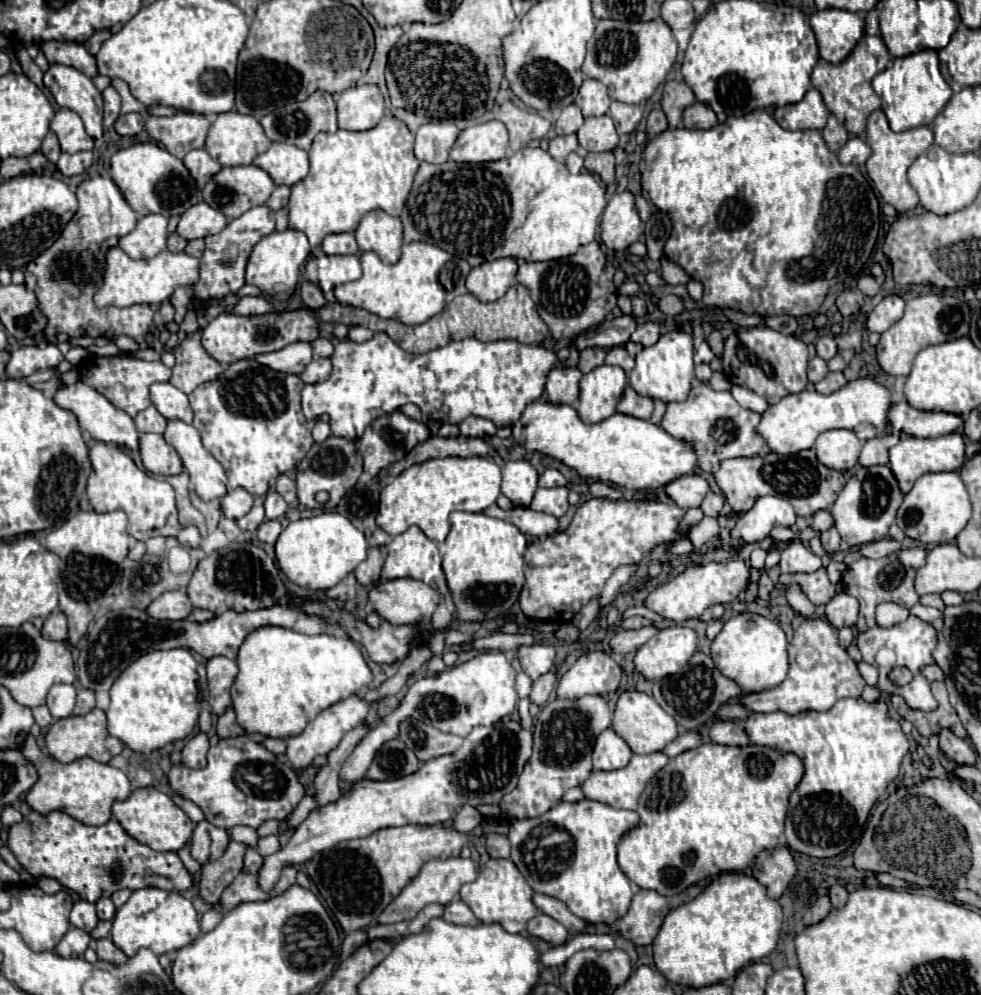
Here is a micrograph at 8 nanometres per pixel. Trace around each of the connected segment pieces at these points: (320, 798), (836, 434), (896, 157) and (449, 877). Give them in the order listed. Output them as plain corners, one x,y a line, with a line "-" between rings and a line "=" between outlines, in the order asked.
359,724
355,730
351,730
341,742
339,746
329,752
329,762
321,768
321,772
317,774
315,778
315,788
317,788
317,802
319,806
325,806
329,802
335,802
339,800
341,792
339,792
339,770
341,770
341,764
345,762
345,758
353,752
353,748
359,744
359,740
367,734
369,730
=
827,430
815,442
817,460
833,470
851,470
861,452
861,440
851,430
=
875,110
867,120
867,144
873,150
873,154
867,160
867,174
875,182
875,188
879,190
881,198
887,204
891,204
897,212
913,210
919,204
919,198
917,198
917,192
907,182
907,168
913,164
915,158
919,158
933,144
931,128
919,126
897,134
889,128
883,110
=
447,858
447,860
429,860
421,872
405,886
405,890
383,910
383,914
379,916
381,924
393,924
393,922
403,922
403,920
413,920
417,916
417,912
431,904
449,904
455,894
459,892
459,888
467,882
473,882
477,878
477,868
475,864
467,858

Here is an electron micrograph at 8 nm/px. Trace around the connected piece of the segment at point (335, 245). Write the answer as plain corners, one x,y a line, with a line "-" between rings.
351,232
347,234
329,234
323,240
323,252
325,254
359,254
355,236

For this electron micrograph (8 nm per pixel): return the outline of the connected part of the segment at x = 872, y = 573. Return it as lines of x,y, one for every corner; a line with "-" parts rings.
915,546
915,548
907,548
907,550
899,550
897,554
889,554
885,558
879,560
871,560
871,558
859,558
857,562
853,562
847,572
843,574
843,586
845,592
855,596
861,604
861,616
857,620
857,630
869,630
869,626
875,626
875,606
879,602
897,602
905,608
911,608
913,604
919,602
919,596
913,588
913,580
915,580
915,568
913,566
921,566
925,560
925,548

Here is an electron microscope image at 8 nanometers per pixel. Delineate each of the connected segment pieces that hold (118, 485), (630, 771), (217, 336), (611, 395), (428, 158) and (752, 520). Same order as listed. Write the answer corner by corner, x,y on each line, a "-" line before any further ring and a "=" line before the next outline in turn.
97,442
89,450
89,460
93,464
93,472
87,480
87,496
95,512
103,510
123,510
127,514
127,532
135,540
147,540
151,536
175,536
183,546
199,548
201,534
195,526
179,526
177,508
175,508
175,492
171,484
161,478
151,478
147,472
139,470
135,462
115,444
=
653,752
653,754
645,754
639,756
635,754
629,762
629,766
621,768
621,770
611,770
611,772
591,772
591,776
585,780
585,784
581,786
585,792
585,798
589,800
597,800
603,804
609,804
613,808
627,808
627,810
637,810
637,800
641,796
641,792
645,790
647,782
653,778
653,774
657,774
657,770
661,770
671,758
663,752
=
305,310
279,312
279,314
269,312
255,318
223,312
201,330
201,344
205,352
223,366
229,366
243,358
253,358
263,352
281,350
293,342
313,342
317,338
319,338
319,322
=
597,366
581,378
581,398
577,398
577,414
585,424
595,424
611,414
623,394
627,374
619,366
=
451,122
425,124
415,134
415,156
429,164
441,164
449,158
449,150
459,136
459,128
=
763,496
755,502
755,506
737,518
735,526
729,530
731,538
741,538
747,544
761,542
767,538
773,526
793,526
797,514
793,506
779,496

